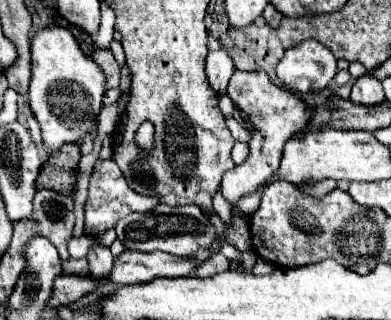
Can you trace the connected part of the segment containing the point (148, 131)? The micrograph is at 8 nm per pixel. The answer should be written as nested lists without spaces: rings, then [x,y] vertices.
[[[145,121],[135,133],[135,143],[137,143],[139,151],[143,151],[143,153],[151,153],[153,151],[153,135],[155,135],[153,127],[155,125],[151,121]]]

